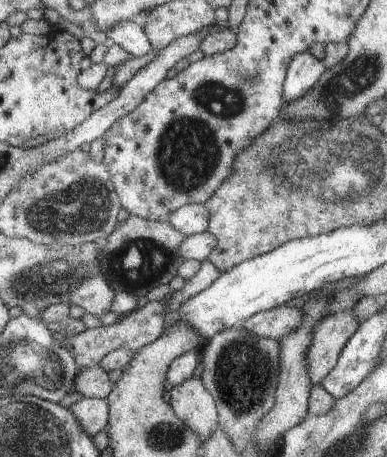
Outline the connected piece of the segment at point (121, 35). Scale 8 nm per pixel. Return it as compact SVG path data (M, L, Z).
M138 20L118 22L116 26L111 26L105 35L112 40L112 44L118 44L135 57L145 55L152 48Z

